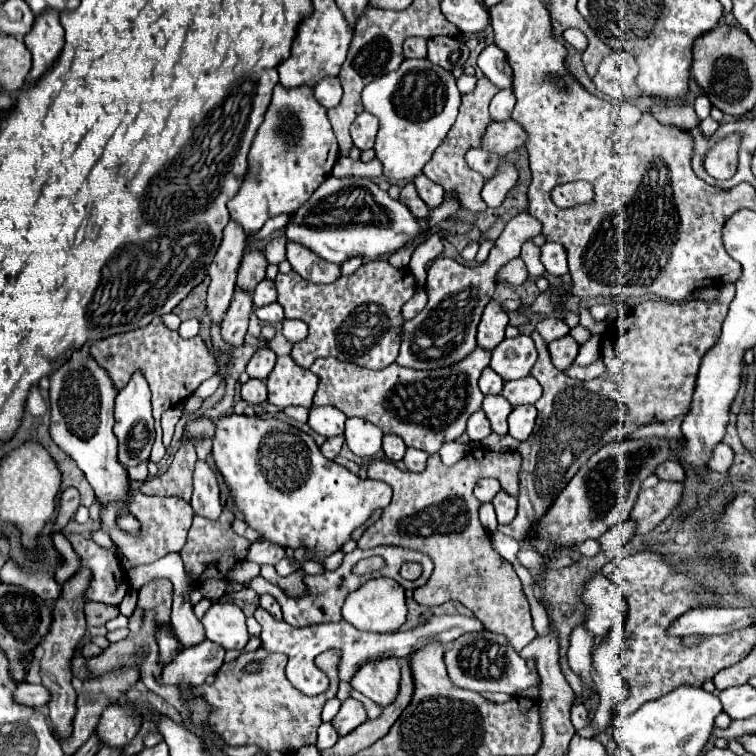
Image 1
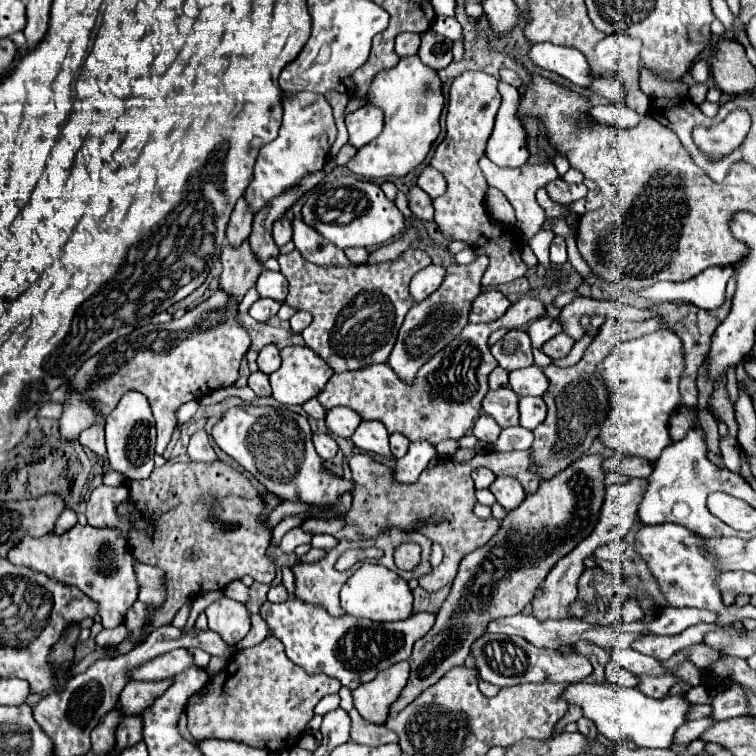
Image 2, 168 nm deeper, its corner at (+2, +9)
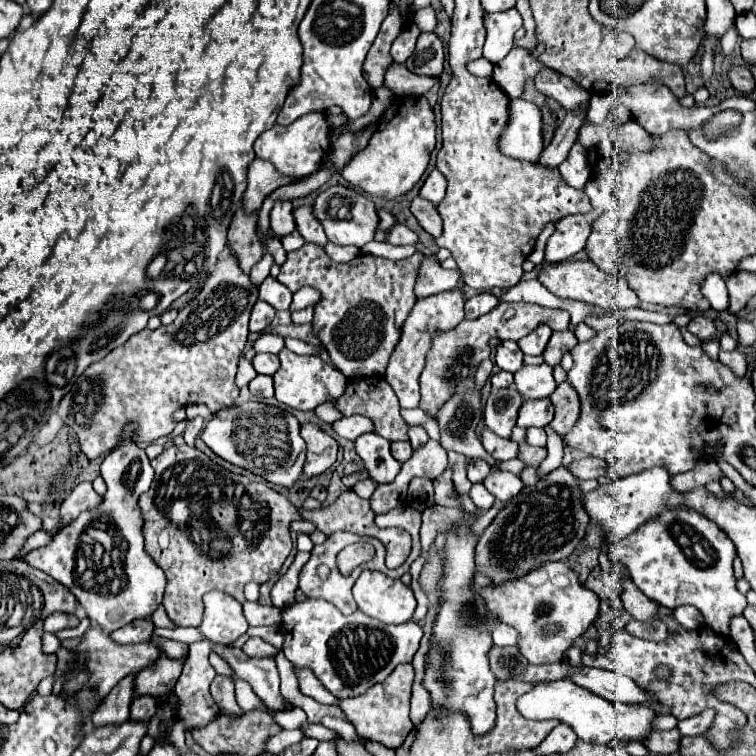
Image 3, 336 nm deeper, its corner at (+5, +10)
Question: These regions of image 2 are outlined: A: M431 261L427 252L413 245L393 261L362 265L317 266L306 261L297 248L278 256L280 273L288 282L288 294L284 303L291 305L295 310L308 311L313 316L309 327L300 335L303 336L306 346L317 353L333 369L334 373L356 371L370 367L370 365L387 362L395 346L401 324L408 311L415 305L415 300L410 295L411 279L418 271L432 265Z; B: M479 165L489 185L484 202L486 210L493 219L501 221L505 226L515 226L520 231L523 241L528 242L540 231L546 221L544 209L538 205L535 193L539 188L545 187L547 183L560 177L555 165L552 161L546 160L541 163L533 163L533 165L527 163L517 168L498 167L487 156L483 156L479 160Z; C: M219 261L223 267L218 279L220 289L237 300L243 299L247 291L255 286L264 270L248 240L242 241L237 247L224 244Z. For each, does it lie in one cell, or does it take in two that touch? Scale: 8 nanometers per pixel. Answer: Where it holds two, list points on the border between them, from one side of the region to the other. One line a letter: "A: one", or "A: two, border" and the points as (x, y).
A: one
B: two, border (489, 186), (494, 186), (512, 207), (515, 216), (514, 225)
C: one

